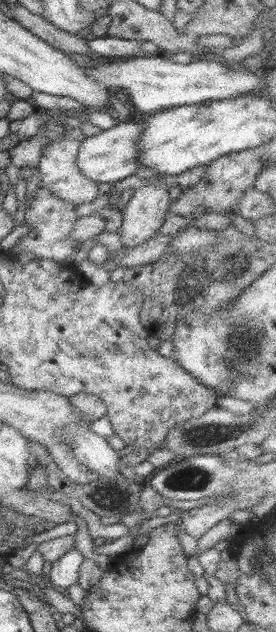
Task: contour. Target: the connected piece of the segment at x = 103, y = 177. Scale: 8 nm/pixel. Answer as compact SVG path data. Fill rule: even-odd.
M142 117L117 122L116 125L99 133L86 137L79 143L77 157L75 157L75 167L81 177L91 180L93 183L107 184L123 180L130 174L135 174L137 168L141 167L137 158L137 135L143 129L144 122Z

